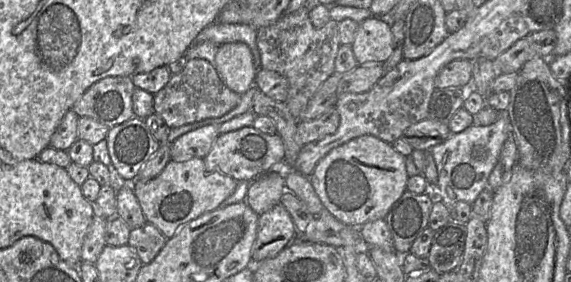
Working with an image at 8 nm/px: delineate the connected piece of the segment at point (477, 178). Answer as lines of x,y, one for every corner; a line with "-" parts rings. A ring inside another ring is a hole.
500,114
491,125
471,125
460,133
451,134
444,142
429,150
423,150
432,154
436,164
438,180
435,187
430,189
436,199
441,200
449,210
459,201
472,205
488,185
489,176
509,136
509,126
510,122
506,115

